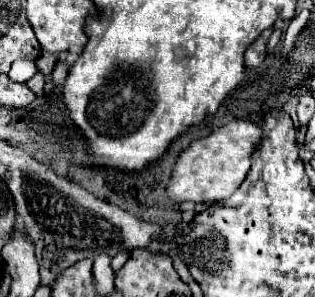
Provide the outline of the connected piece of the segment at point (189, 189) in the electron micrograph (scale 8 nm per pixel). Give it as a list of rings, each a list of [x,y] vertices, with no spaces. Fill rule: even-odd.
[[[232,121],[216,131],[212,131],[208,137],[192,141],[186,151],[178,157],[170,185],[168,195],[174,201],[194,201],[194,203],[218,203],[226,197],[230,197],[246,179],[250,171],[250,157],[262,143],[264,133],[262,127],[252,121]]]

